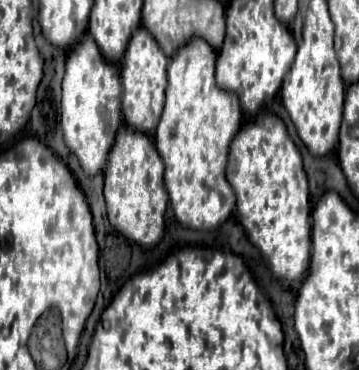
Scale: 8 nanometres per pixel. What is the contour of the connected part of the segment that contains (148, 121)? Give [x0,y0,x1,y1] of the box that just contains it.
[121,26,169,138]

